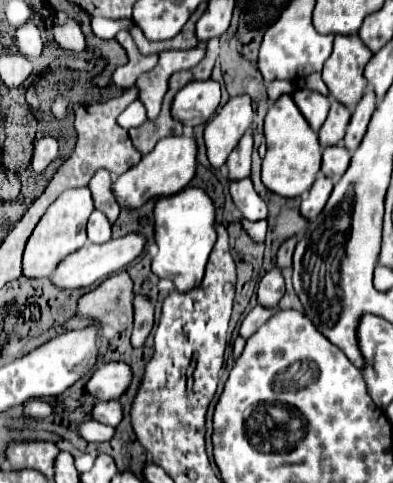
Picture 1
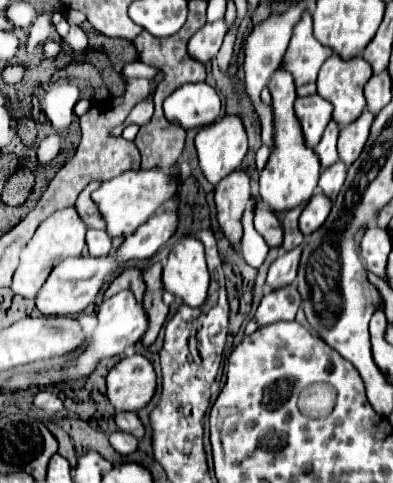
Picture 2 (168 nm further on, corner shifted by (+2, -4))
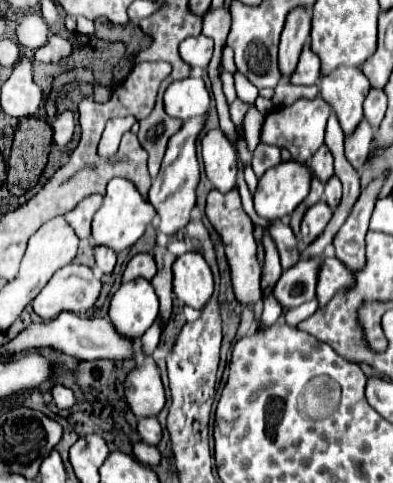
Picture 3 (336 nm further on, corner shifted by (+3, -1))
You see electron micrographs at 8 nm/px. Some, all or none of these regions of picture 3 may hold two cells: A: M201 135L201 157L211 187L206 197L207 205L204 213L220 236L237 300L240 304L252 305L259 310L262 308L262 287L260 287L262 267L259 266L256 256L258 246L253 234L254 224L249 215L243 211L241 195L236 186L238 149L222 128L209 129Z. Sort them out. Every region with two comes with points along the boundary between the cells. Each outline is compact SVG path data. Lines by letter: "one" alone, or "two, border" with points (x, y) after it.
A: two, border (236, 186), (224, 192), (214, 187), (211, 188)

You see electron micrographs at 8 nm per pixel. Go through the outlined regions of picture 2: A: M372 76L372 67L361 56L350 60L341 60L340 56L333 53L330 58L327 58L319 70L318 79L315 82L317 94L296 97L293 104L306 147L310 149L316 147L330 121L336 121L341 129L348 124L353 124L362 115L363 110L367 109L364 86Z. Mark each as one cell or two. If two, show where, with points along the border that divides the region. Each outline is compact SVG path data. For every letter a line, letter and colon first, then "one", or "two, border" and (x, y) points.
A: two, border (317, 93), (332, 105), (333, 119)

